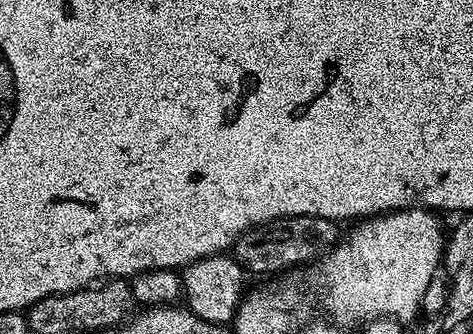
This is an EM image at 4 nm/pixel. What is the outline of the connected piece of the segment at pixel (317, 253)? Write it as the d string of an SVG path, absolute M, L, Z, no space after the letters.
M285 215L272 223L256 225L244 233L235 243L233 257L242 265L244 272L255 275L275 275L287 271L298 263L314 264L323 258L341 238L340 224L325 217L297 217Z

